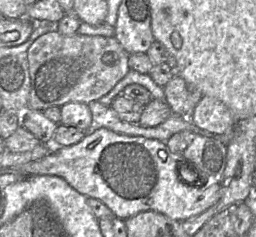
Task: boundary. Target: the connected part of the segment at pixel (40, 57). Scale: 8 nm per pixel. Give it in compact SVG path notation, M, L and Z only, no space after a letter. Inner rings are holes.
M56 30L38 37L26 52L30 76L27 109L43 111L69 102L99 101L129 72L129 54L113 37L63 35Z

